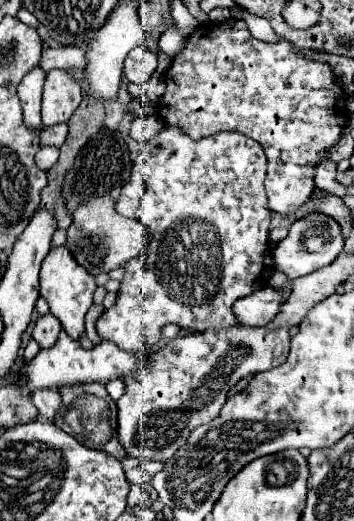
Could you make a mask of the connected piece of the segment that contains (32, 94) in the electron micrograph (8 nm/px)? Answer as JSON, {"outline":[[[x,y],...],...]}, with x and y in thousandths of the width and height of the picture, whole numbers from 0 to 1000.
{"outline":[[[99,129],[82,136],[65,155],[54,159],[54,190],[65,205],[65,236],[82,240],[82,248],[121,248],[116,236],[116,171],[121,171],[127,140],[116,129]]]}

